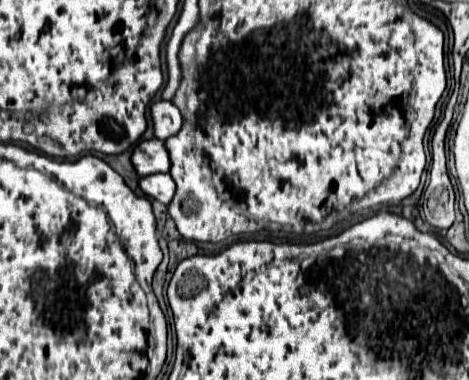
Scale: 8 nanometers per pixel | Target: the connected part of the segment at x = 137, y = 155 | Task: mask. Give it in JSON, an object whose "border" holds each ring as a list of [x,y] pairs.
{"border":[[[159,138],[143,140],[133,150],[133,166],[139,176],[149,176],[157,172],[169,172],[171,170],[171,158],[165,148],[165,142]]]}

